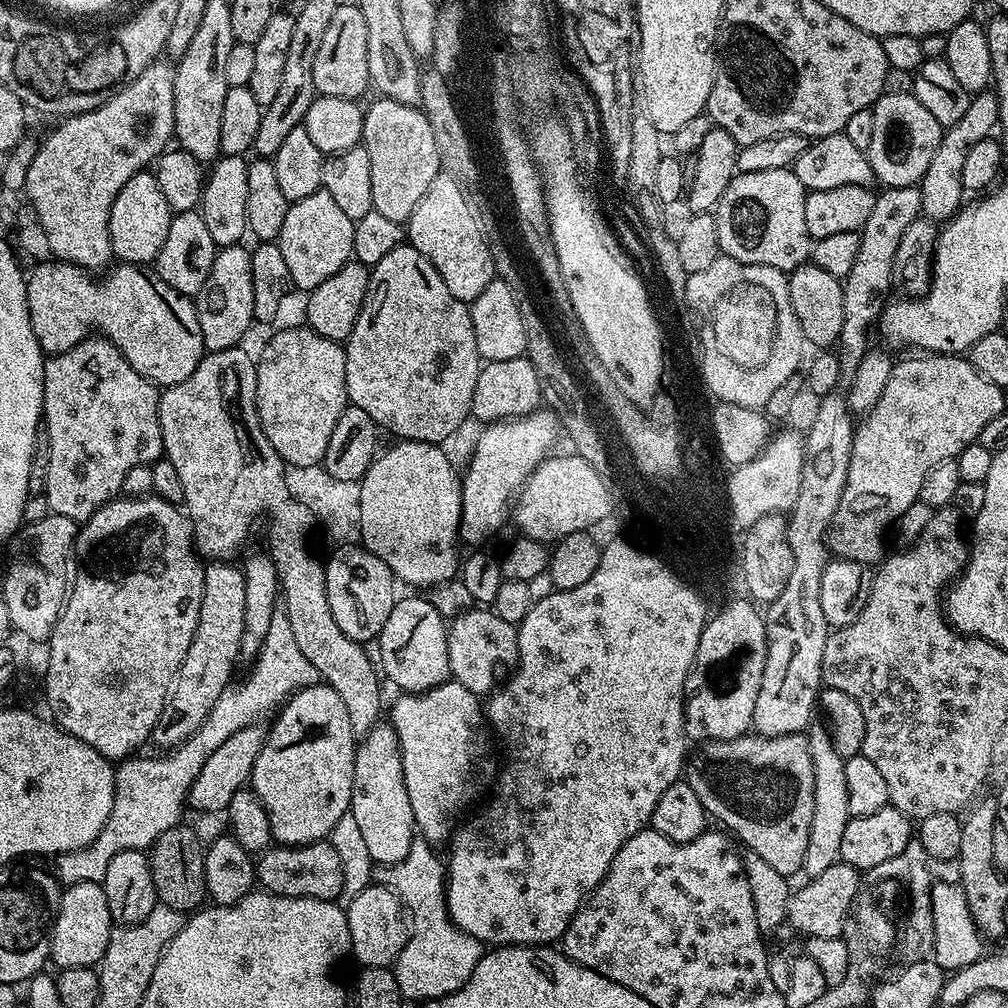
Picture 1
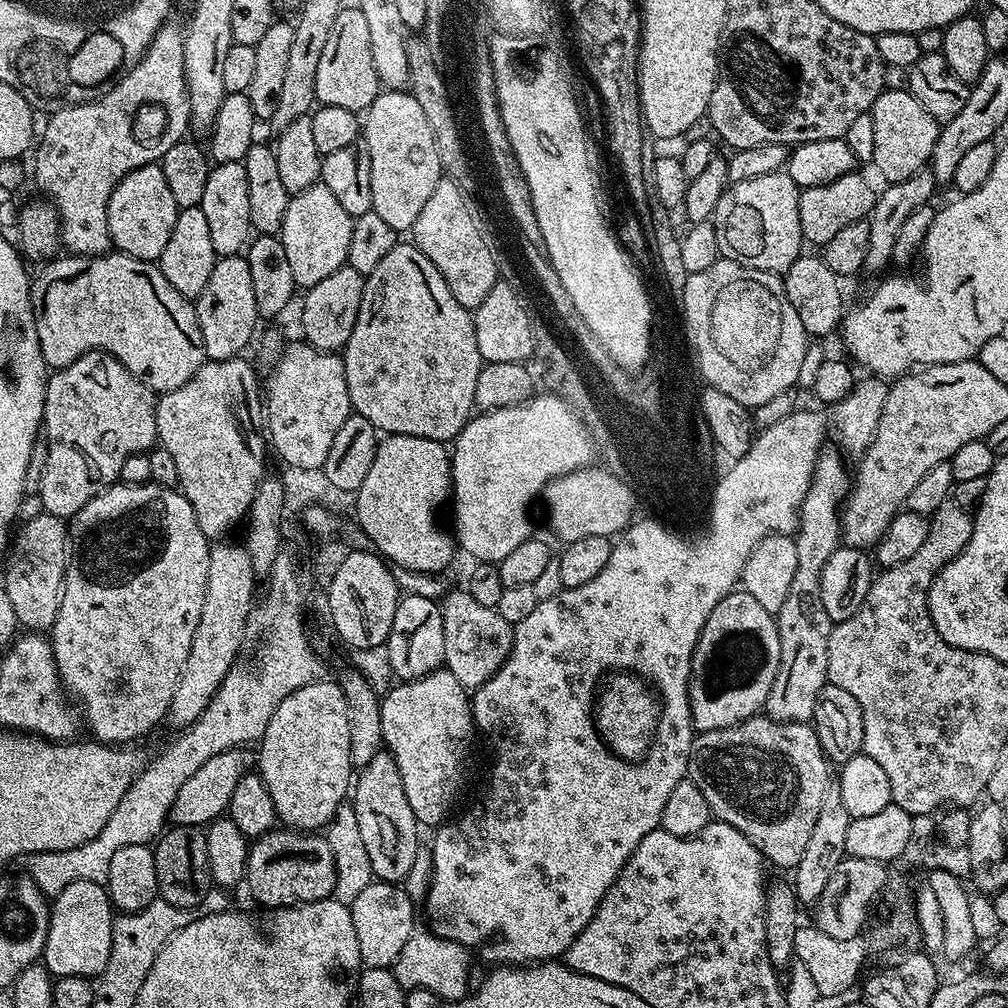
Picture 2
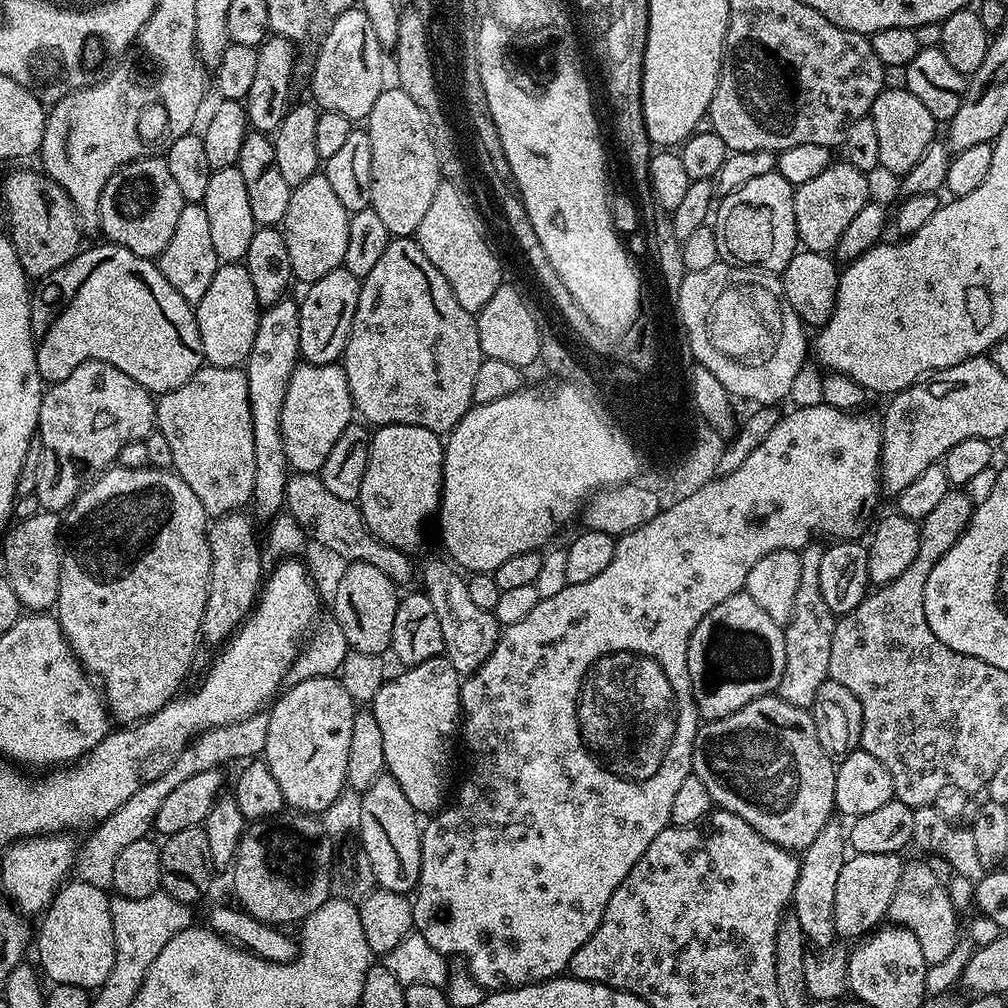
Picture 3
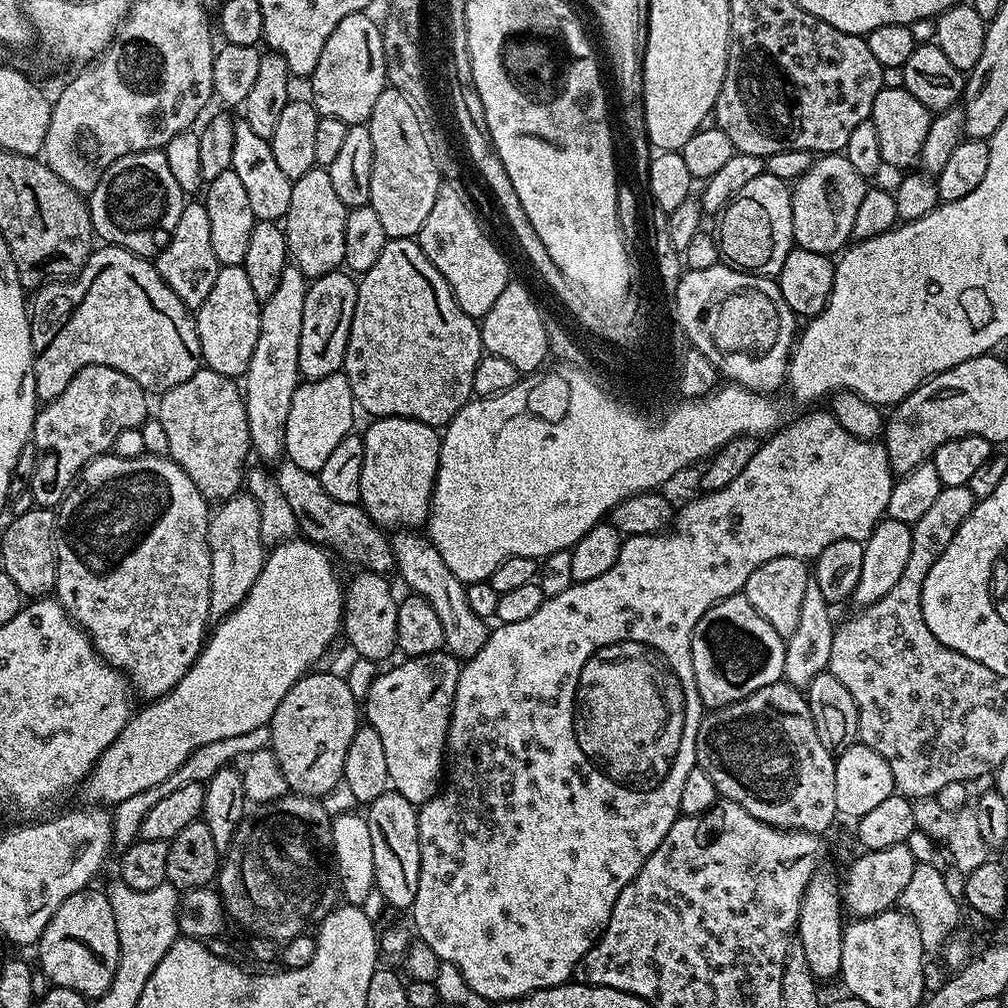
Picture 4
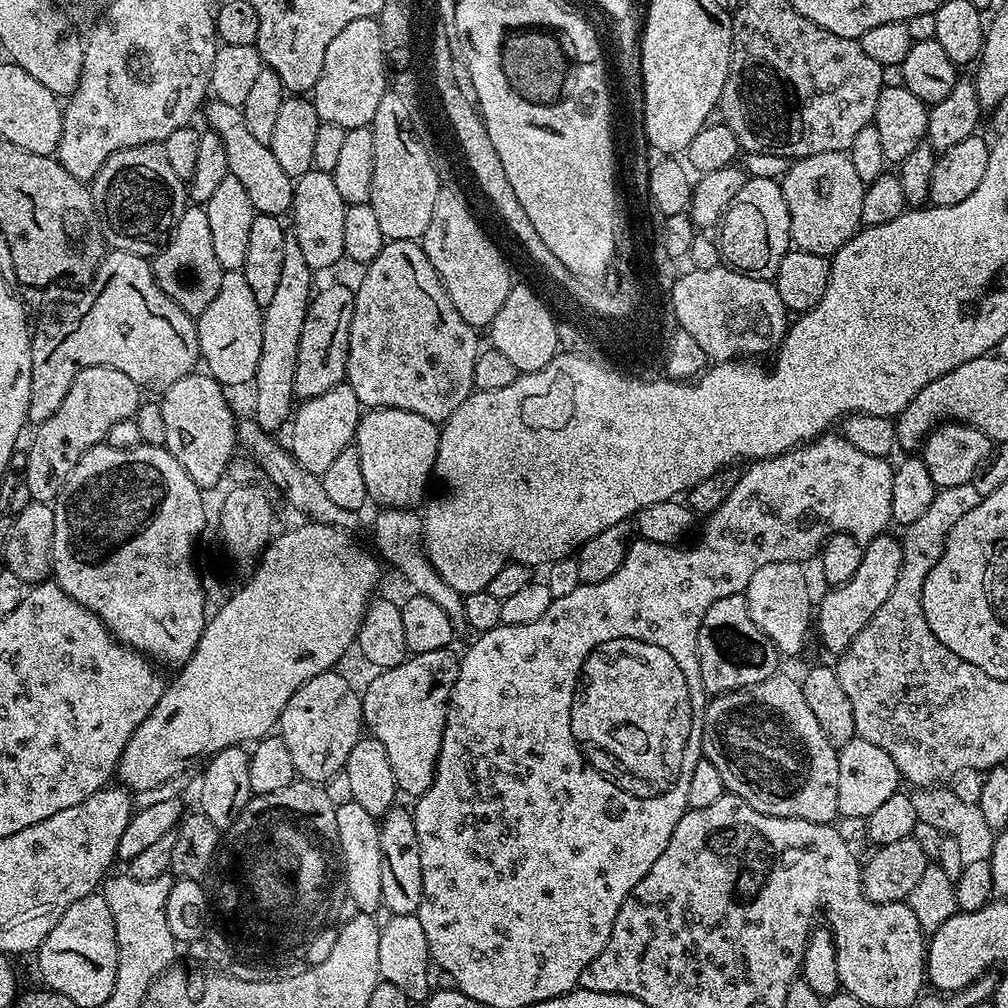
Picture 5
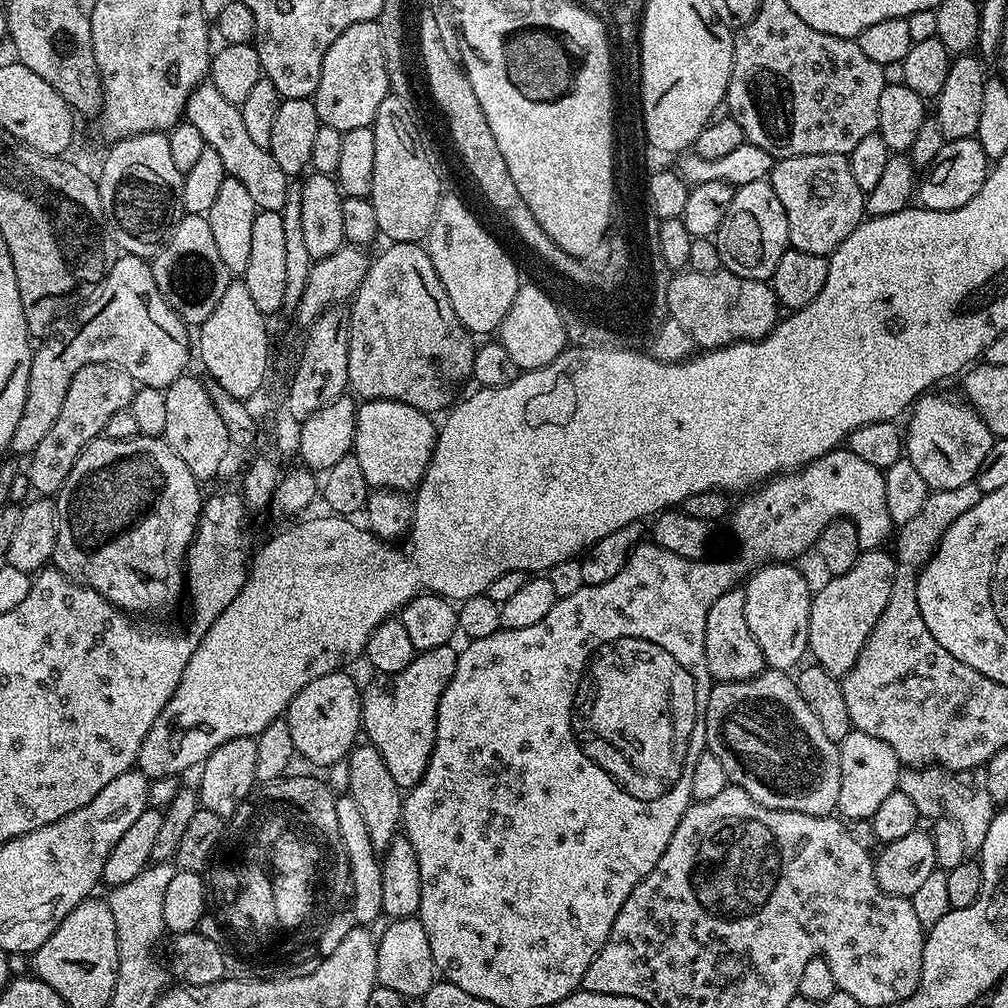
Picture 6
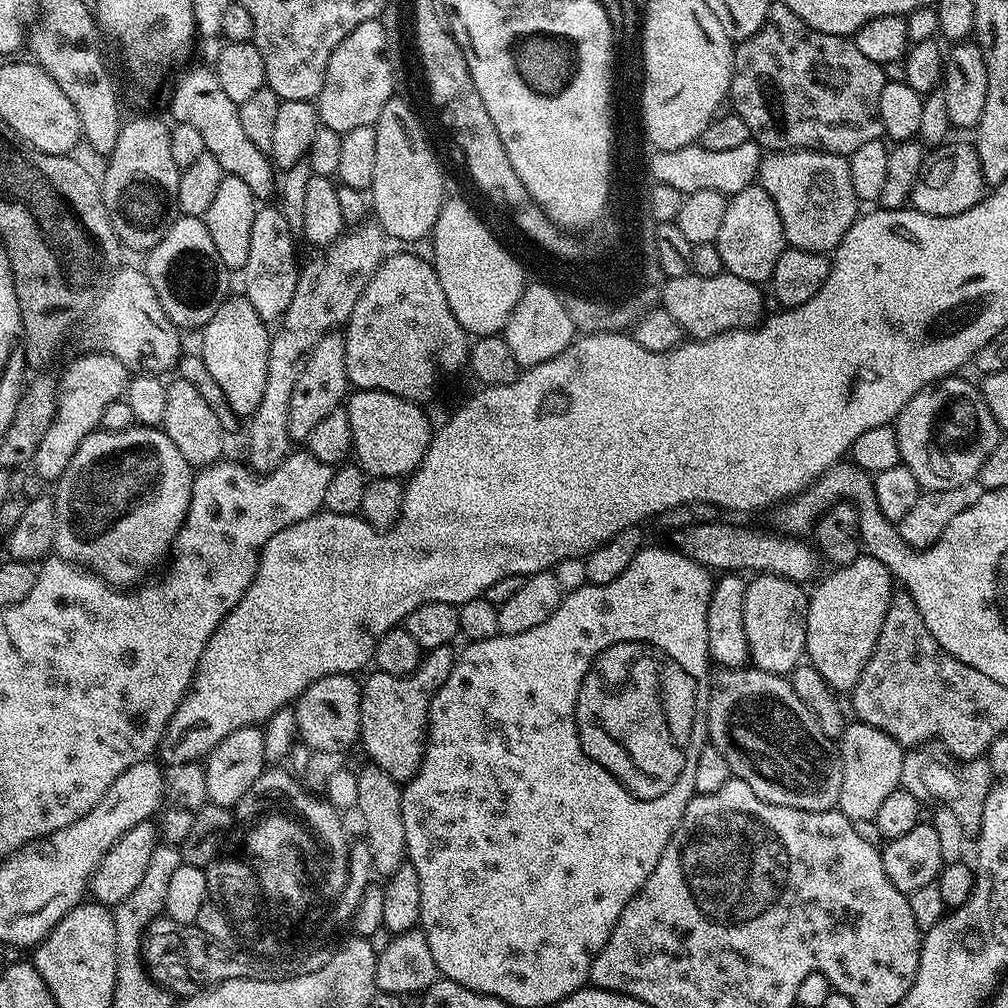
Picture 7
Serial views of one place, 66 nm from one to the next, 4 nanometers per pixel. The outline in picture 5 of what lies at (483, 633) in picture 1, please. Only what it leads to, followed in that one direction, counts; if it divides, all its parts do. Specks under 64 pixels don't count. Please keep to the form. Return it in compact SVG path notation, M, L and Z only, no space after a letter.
M381 507L376 516L376 521L372 524L372 540L376 543L375 551L381 561L390 563L396 567L396 572L412 587L411 591L418 596L430 598L437 603L446 613L446 618L450 618L453 629L460 630L465 627L464 622L464 597L454 586L447 584L440 573L428 560L428 553L424 550L424 522L421 513L407 508Z

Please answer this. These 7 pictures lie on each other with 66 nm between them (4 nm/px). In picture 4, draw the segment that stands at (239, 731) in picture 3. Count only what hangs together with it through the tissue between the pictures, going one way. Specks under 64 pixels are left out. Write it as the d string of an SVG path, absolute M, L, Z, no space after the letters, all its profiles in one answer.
M265 726L258 730L250 730L250 734L242 734L238 738L222 738L218 742L210 742L210 746L202 746L198 750L194 750L194 754L190 754L190 758L186 758L186 762L182 762L182 766L178 766L178 770L174 770L174 774L170 774L170 778L166 778L166 782L158 782L158 786L150 786L150 790L142 790L142 794L134 794L131 798L126 798L126 802L115 805L112 812L112 839L115 847L123 850L129 844L136 843L140 835L142 818L146 818L146 814L158 801L168 797L172 791L178 790L178 786L204 784L218 770L236 762L232 760L238 759L237 761L239 761L241 758L246 758L254 750L269 747L271 742L272 729Z

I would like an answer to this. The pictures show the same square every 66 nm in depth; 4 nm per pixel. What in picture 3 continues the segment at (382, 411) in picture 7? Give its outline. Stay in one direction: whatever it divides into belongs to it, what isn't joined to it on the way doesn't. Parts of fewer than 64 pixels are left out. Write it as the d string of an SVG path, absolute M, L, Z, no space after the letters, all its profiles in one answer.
M386 424L371 433L358 507L366 526L383 544L405 550L419 546L424 536L424 519L440 507L444 445L437 433L422 426Z

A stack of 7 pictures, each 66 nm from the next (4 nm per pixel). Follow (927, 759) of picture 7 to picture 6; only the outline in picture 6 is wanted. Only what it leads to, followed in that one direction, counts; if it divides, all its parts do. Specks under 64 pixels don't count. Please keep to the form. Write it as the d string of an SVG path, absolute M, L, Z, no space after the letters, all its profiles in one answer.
M908 766L900 773L898 791L912 799L914 806L918 806L921 817L945 816L958 822L962 838L966 838L966 846L970 850L978 850L986 842L986 833L990 830L994 815L994 802L988 792L971 792L966 785L959 784L952 776L955 775L949 769L939 766Z

